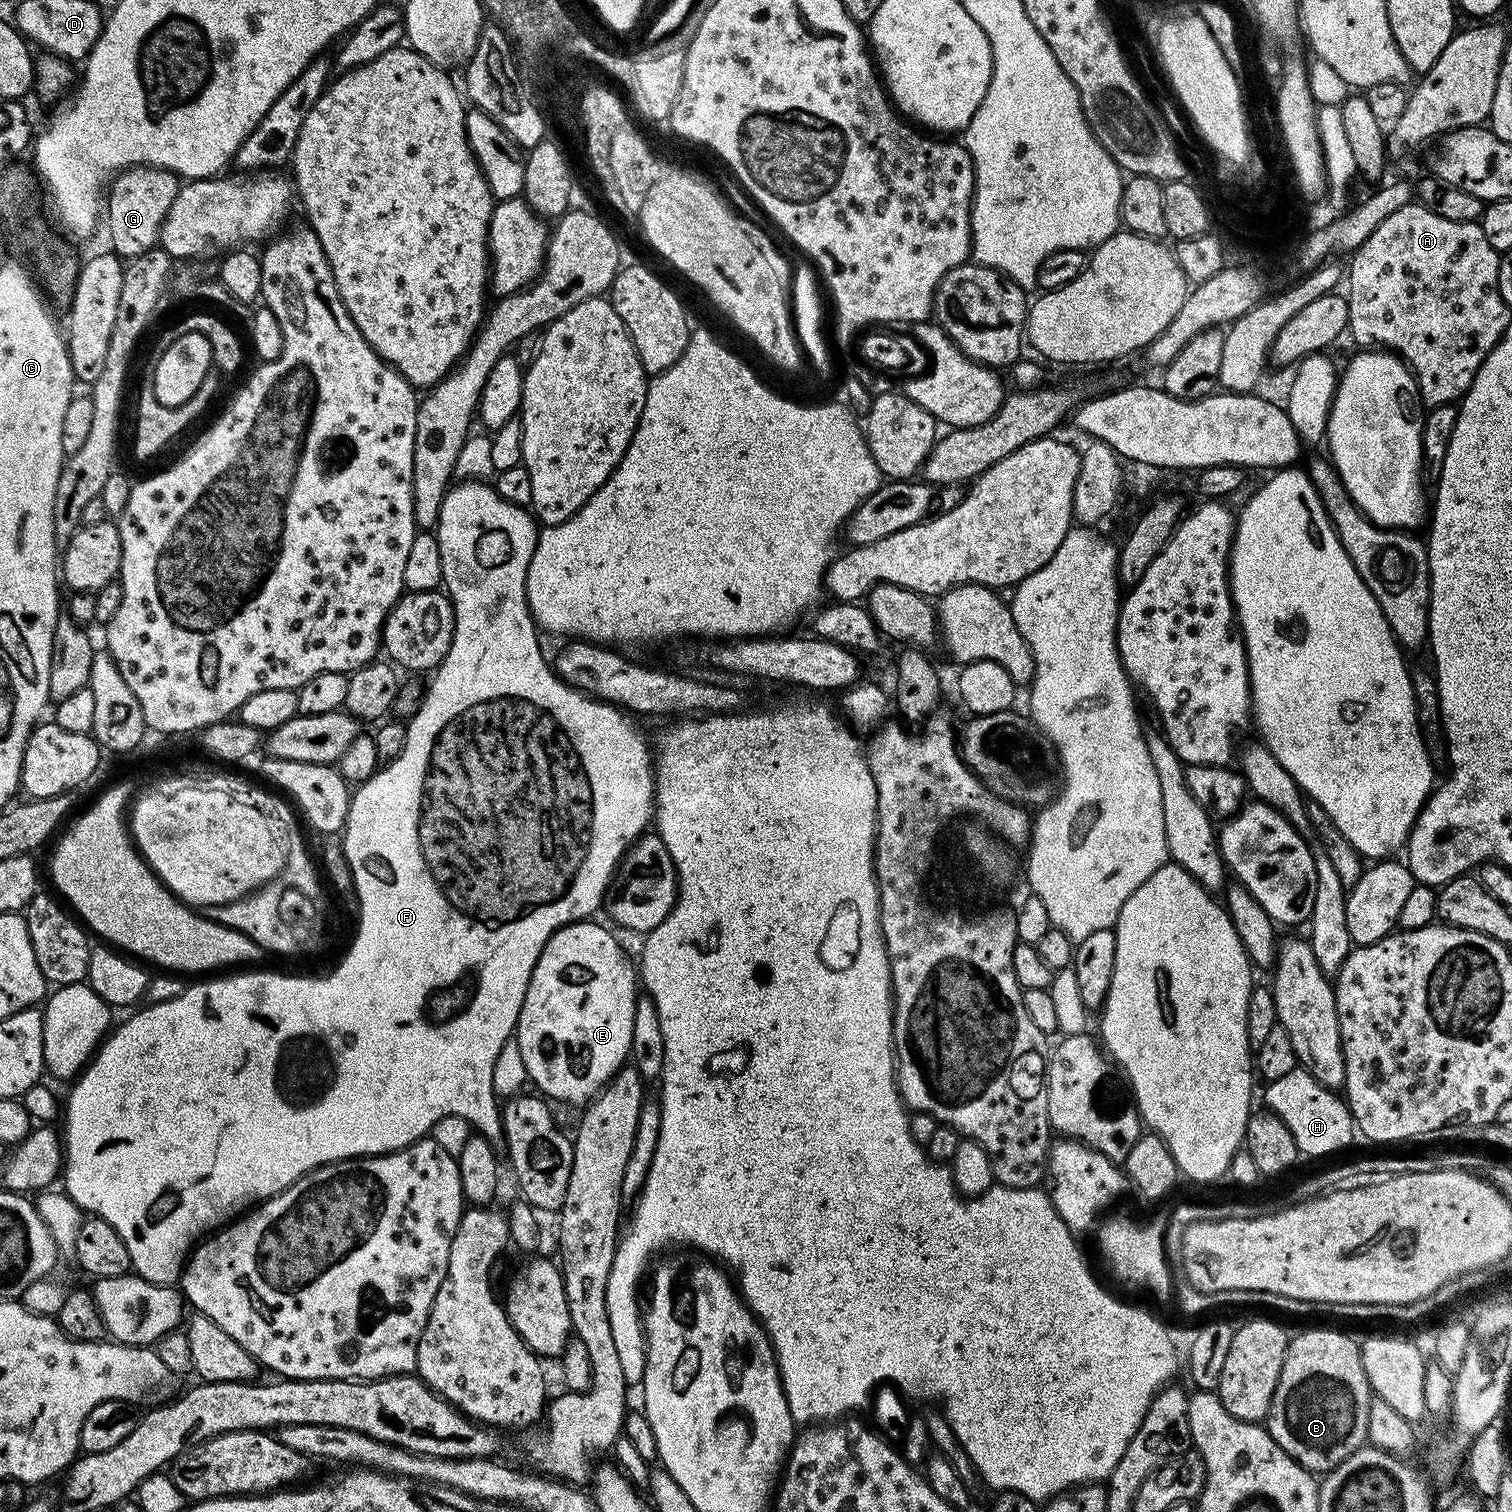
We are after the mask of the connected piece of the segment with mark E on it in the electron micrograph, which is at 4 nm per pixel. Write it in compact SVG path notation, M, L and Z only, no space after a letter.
M596 922L568 924L553 932L538 962L518 1014L514 1039L528 1071L527 1079L536 1083L549 1101L587 1105L625 1067L632 1050L634 1010L638 995L638 972L624 957L620 944Z

